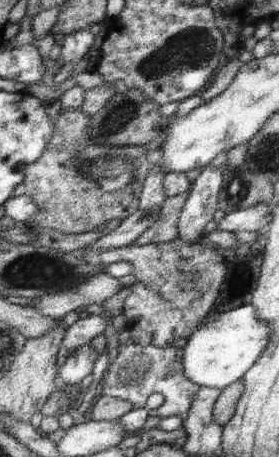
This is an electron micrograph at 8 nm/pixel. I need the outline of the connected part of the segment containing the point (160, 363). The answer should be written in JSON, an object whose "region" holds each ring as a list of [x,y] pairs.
{"region":[[[129,341],[126,346],[119,346],[118,355],[110,364],[108,374],[104,378],[102,395],[132,402],[134,408],[140,408],[144,407],[146,399],[152,393],[162,393],[164,403],[160,407],[150,410],[149,415],[162,418],[180,416],[184,419],[201,386],[188,379],[183,368],[182,358],[181,348],[147,346],[136,341]]]}

